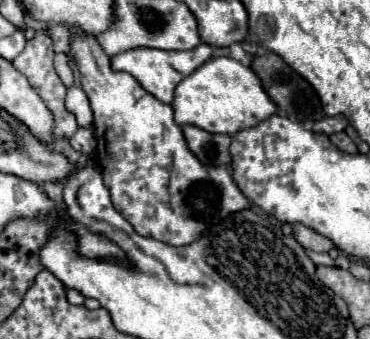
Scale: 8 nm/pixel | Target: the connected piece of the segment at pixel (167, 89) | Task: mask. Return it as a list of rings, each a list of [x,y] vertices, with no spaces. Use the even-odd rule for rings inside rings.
[[[200,44],[200,46],[196,46],[196,50],[186,50],[186,52],[166,52],[166,50],[156,50],[156,48],[132,48],[132,50],[112,56],[110,66],[114,72],[132,74],[146,92],[156,96],[160,102],[170,104],[176,82],[180,82],[180,78],[184,78],[184,74],[192,74],[192,70],[196,70],[196,66],[202,66],[210,56],[212,56],[210,44]]]

